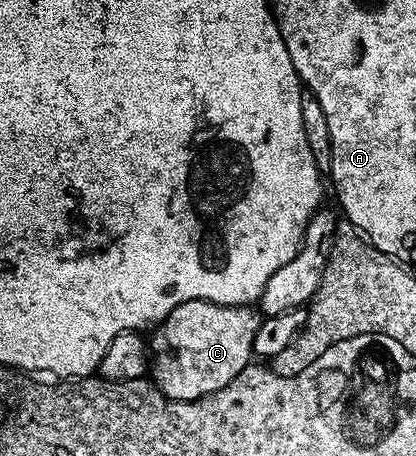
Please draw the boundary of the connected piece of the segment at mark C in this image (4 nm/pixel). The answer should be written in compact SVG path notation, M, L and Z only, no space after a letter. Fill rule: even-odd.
M207 299L184 301L157 324L154 340L149 340L154 386L166 398L185 403L228 387L251 366L256 331L262 320L263 316L250 305L225 307Z

